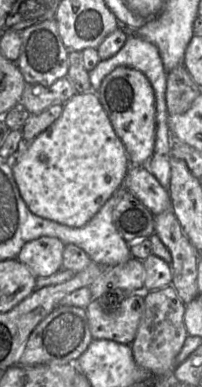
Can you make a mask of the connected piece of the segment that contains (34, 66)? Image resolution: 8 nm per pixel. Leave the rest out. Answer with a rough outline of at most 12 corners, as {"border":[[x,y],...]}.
{"border":[[55,18],[21,31],[26,83],[66,77],[69,50]]}

